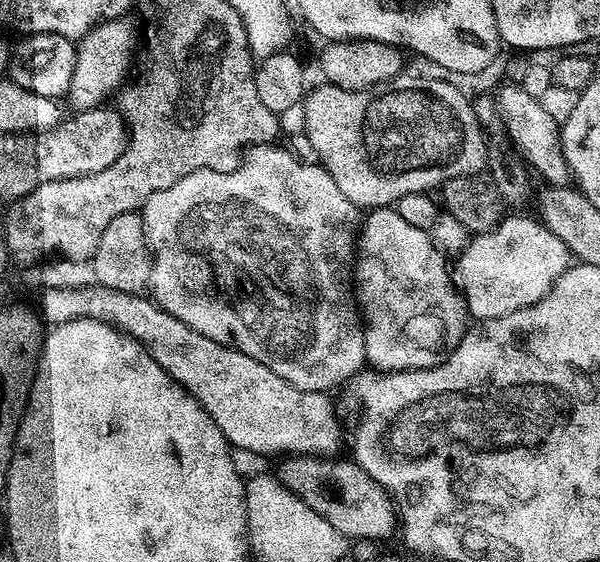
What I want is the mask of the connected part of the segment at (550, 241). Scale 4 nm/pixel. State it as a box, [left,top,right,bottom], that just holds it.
[452,216,570,319]

